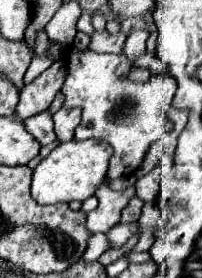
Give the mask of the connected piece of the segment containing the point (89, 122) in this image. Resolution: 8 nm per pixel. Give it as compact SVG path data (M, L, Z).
M74 45L68 47L62 55L66 57L66 79L62 93L64 107L82 109L82 123L76 127L76 139L104 139L114 147L108 179L122 177L124 171L134 173L150 145L174 127L168 119L168 109L172 93L176 91L176 79L164 71L160 75L152 75L146 83L130 81L128 73L132 67L124 55L106 55L90 49L76 49Z

